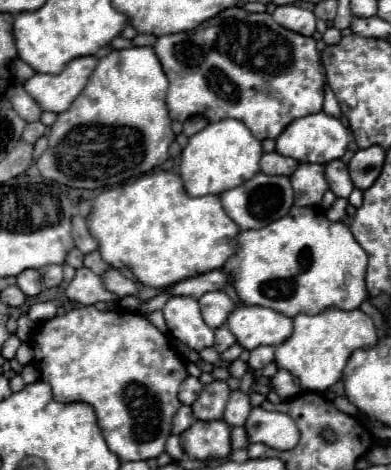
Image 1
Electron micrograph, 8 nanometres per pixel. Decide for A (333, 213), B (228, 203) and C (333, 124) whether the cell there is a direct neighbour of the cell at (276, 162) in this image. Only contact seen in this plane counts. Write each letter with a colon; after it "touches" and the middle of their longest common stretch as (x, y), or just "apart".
A: apart
B: touches (273, 175)
C: touches (287, 157)

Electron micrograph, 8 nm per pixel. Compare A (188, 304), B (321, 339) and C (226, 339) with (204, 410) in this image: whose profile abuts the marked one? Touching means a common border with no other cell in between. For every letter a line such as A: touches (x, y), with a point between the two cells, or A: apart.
A: apart
B: apart
C: apart

